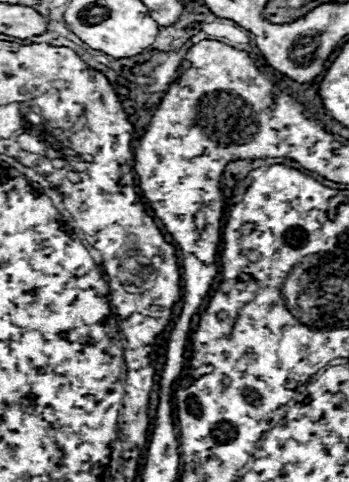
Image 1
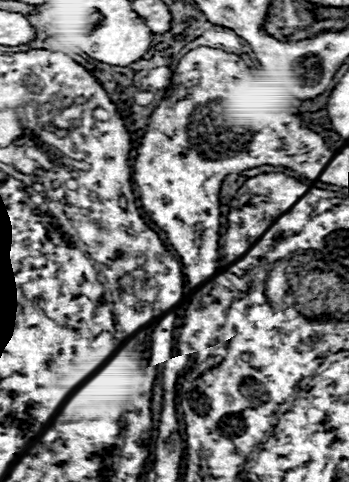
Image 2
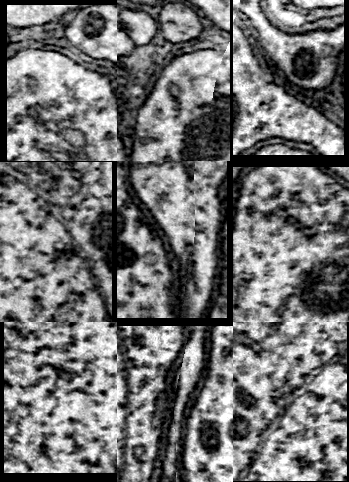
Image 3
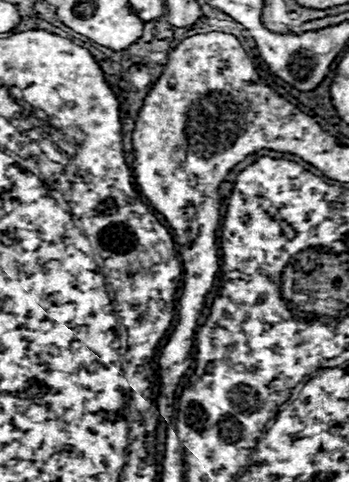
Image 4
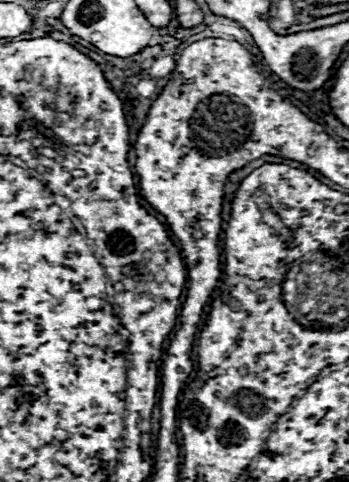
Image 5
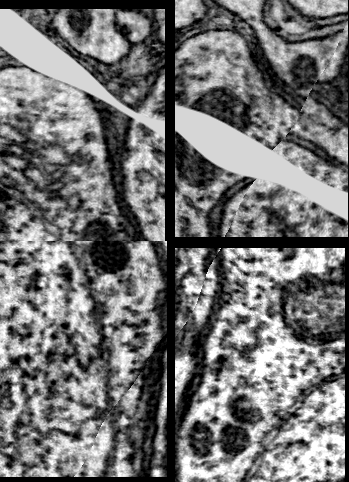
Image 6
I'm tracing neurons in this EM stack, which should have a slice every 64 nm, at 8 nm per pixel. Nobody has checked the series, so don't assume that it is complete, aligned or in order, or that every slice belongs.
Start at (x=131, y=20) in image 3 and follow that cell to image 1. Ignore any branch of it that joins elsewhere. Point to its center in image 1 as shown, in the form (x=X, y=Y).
(x=165, y=8)

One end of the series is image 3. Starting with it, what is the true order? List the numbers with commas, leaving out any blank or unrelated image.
3, 6, 4, 5, 2, 1

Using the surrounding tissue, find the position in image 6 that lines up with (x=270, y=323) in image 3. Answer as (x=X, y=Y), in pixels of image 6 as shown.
(x=265, y=343)

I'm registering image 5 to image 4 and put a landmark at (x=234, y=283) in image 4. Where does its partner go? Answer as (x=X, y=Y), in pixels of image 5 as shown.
(x=238, y=289)

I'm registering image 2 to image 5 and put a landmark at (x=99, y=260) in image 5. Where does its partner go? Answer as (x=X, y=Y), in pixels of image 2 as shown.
(x=99, y=272)

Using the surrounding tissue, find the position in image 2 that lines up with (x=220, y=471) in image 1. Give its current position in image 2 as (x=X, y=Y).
(x=224, y=463)

